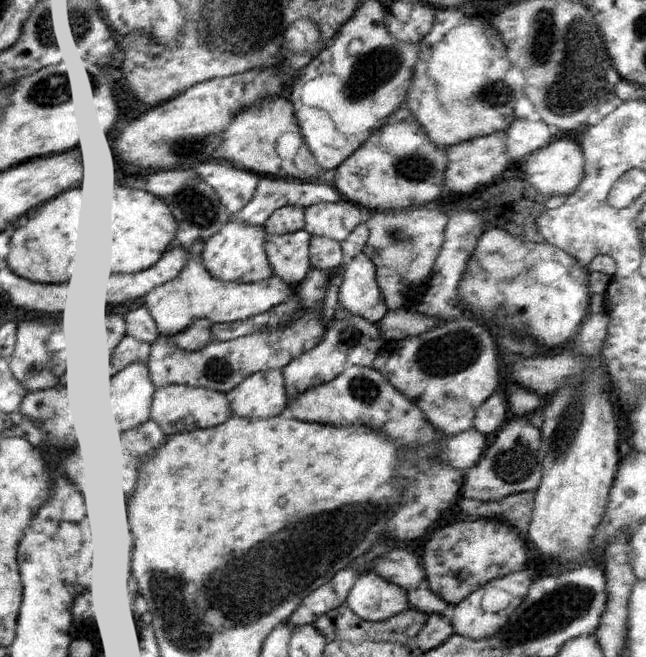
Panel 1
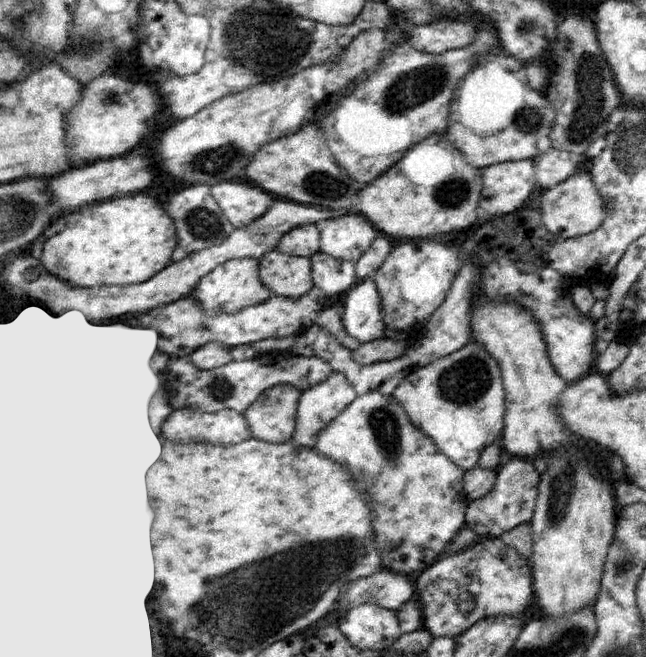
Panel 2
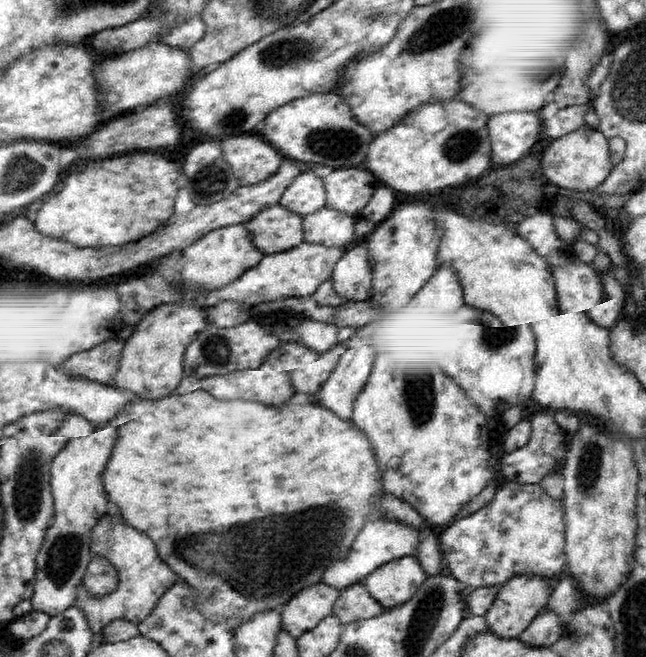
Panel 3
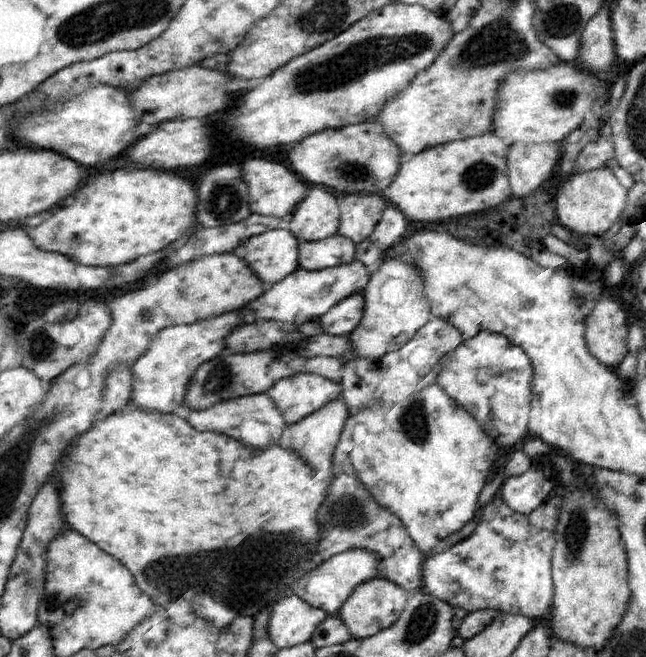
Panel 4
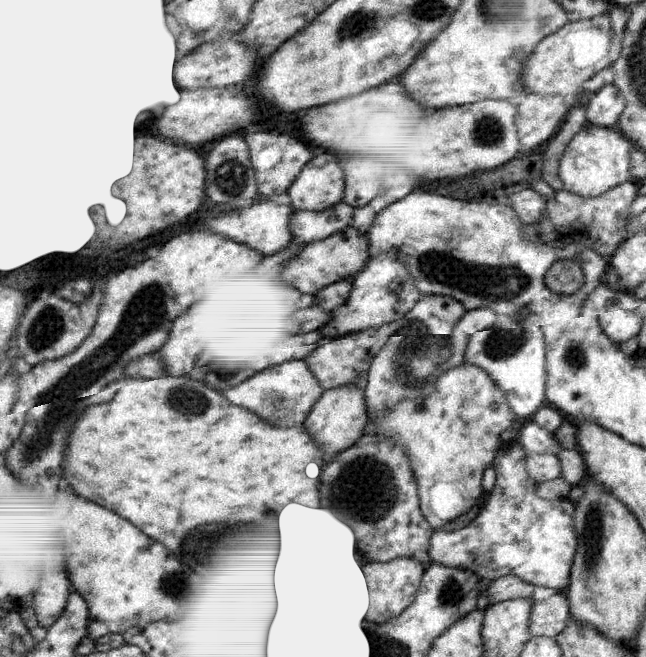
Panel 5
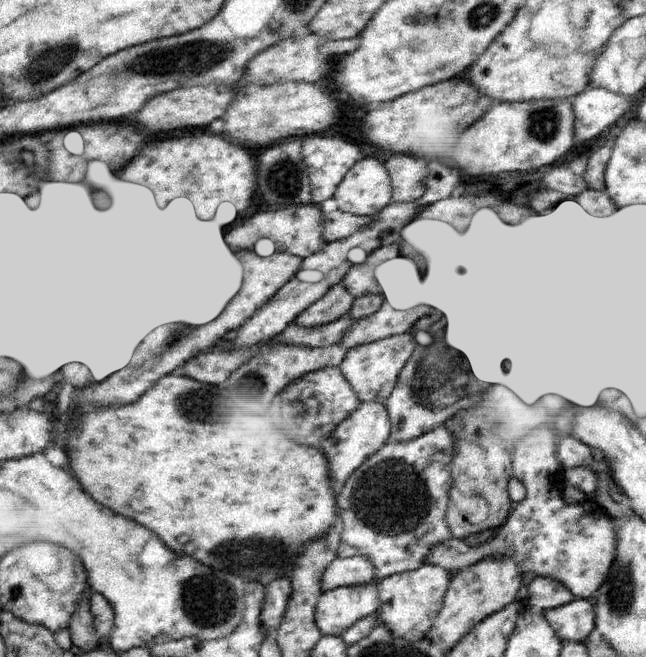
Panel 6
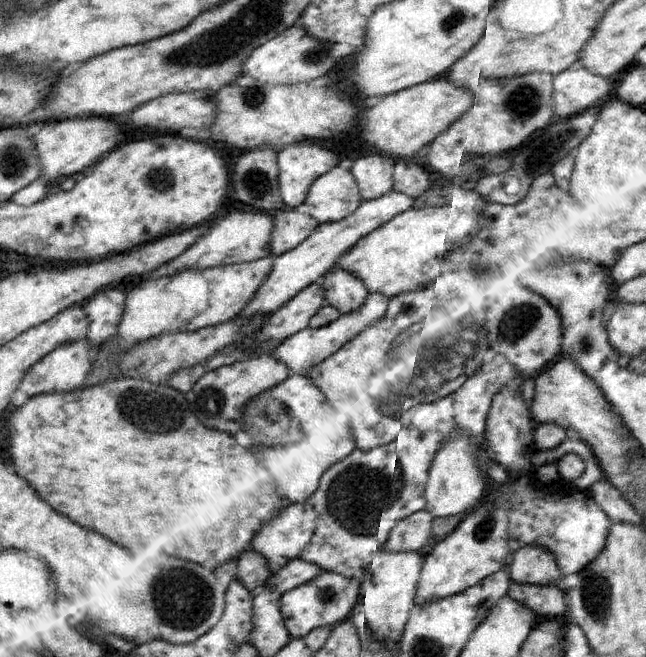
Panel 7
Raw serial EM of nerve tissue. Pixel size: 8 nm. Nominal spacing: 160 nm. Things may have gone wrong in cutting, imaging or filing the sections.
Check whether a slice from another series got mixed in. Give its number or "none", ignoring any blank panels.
none

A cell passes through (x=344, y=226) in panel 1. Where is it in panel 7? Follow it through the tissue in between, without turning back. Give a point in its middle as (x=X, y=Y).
(x=374, y=174)

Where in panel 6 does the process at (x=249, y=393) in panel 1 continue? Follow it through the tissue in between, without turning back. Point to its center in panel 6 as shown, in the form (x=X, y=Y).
(x=373, y=370)

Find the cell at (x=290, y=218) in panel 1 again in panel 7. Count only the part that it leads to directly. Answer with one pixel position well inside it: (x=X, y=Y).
(x=335, y=196)

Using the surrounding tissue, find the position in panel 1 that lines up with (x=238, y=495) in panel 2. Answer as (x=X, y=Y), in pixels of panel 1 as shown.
(x=236, y=475)

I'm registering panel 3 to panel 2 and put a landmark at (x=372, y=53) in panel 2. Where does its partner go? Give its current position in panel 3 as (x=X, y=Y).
(x=365, y=10)

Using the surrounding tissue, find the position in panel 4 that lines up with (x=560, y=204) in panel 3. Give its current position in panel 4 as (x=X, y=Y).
(x=563, y=243)

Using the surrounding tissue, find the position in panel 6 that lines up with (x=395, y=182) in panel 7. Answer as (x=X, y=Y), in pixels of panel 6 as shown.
(x=434, y=173)

